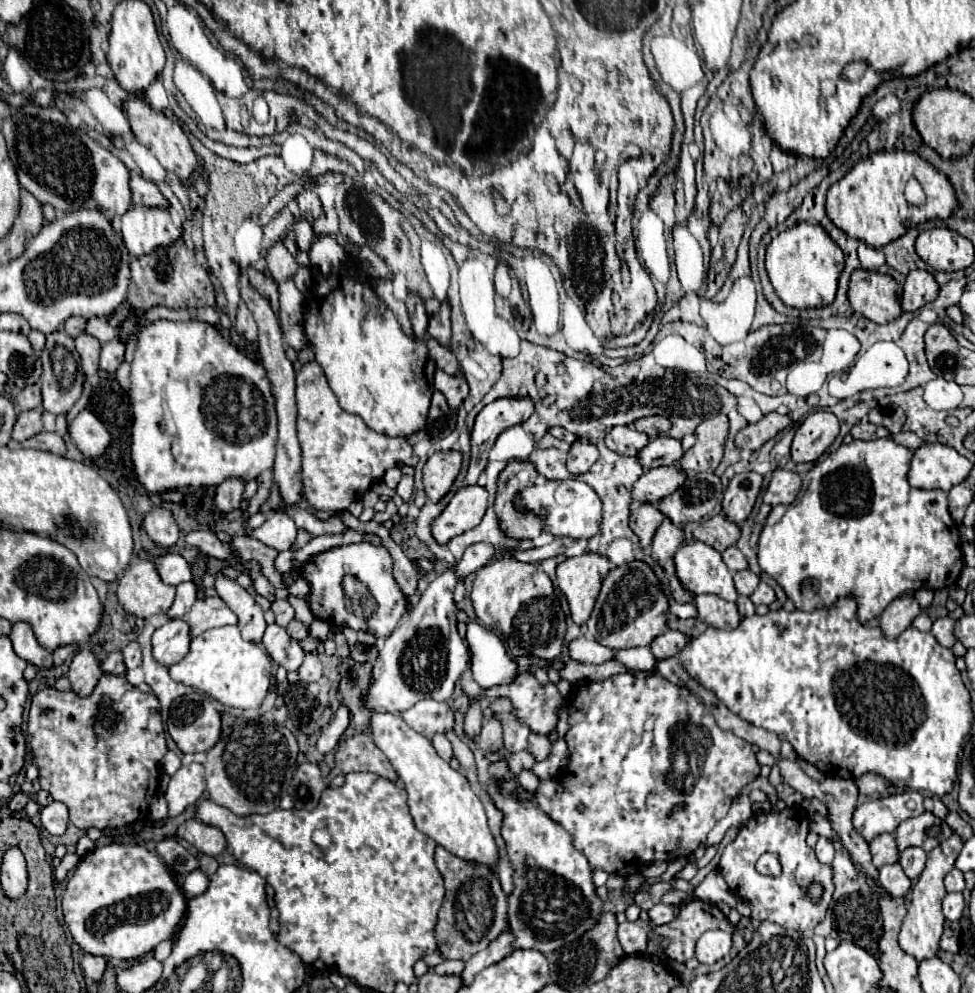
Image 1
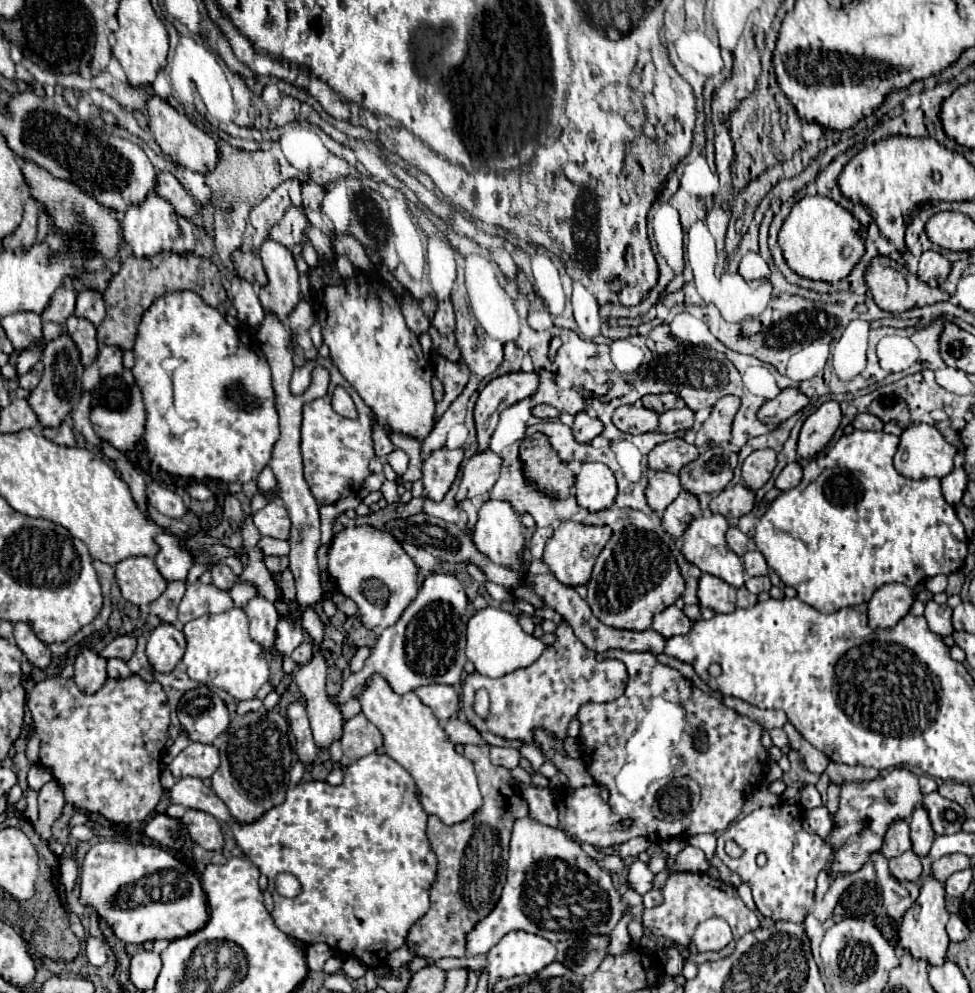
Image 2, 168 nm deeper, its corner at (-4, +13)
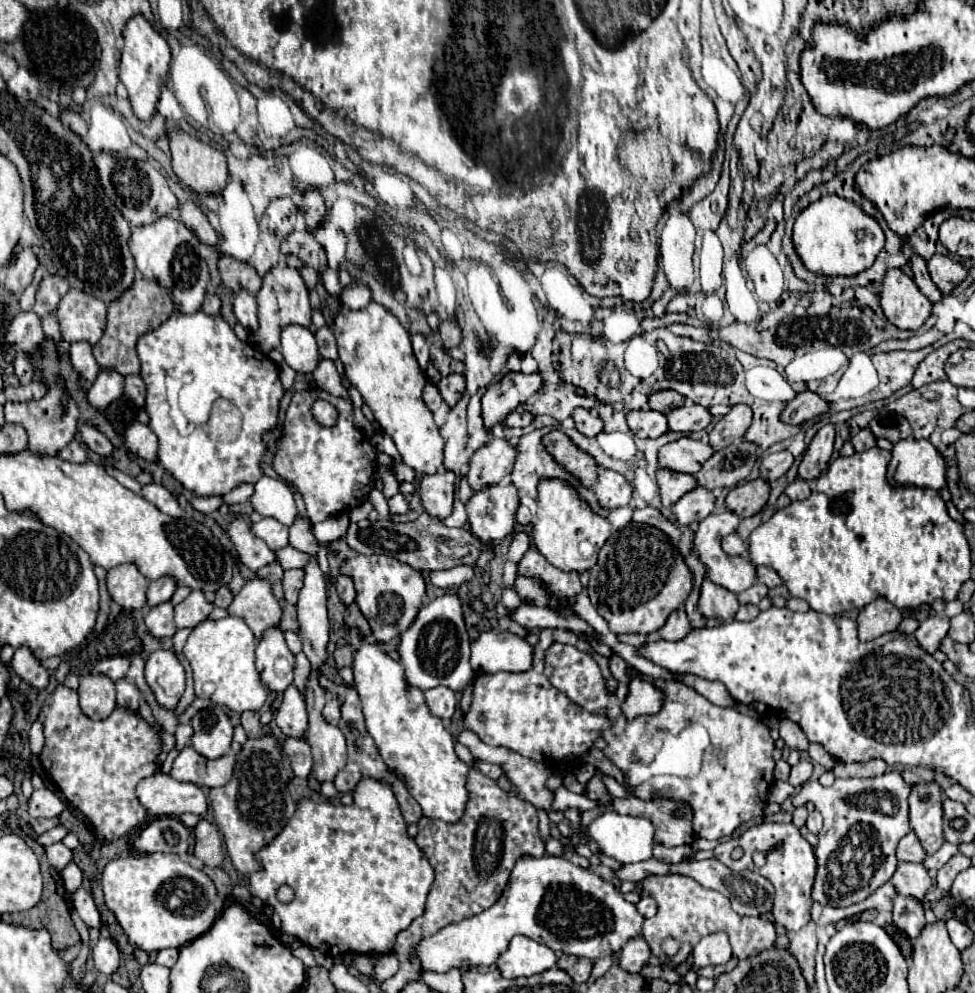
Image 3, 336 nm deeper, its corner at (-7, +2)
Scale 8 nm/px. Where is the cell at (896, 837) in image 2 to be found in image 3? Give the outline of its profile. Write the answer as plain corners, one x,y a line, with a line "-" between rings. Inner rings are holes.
911,831
911,833
907,833
901,841
899,841
899,845
897,845
897,859
899,861
911,861
911,863
923,863
923,859
925,859
925,849
921,847
921,843
919,843
919,839
917,839
917,835

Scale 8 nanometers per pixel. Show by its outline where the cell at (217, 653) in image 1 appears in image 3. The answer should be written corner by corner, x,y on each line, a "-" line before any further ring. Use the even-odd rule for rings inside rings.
225,617
219,621
207,619
199,623
183,647
183,655
193,669
195,695
217,705
225,705
235,713
261,709
267,699
267,691
255,669
255,647
255,635
239,617

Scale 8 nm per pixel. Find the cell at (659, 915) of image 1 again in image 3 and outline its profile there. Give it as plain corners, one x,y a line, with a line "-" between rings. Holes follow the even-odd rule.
641,897
641,901
637,903
637,909
643,917
653,917
657,913
657,903
653,897

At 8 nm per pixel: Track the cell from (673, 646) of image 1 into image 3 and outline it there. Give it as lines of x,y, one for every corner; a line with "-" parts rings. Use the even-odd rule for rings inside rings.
681,607
681,609
675,609
675,611
669,615
669,619
665,621
665,625
663,625
657,633
659,633
659,637
665,639
665,641
679,641
679,639
683,639
689,631
691,631
691,625
689,625
689,619
687,619
687,615
685,615
685,609

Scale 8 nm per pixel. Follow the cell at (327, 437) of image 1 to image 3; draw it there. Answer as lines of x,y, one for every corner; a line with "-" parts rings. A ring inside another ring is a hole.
307,389
291,397
283,421
283,435
275,441
273,469
301,493
311,523
325,521
331,515
361,505
373,489
375,465
377,451
355,427
349,401
337,399
323,389
-
315,399
325,399
339,411
339,419
333,427
321,427
313,419
311,405

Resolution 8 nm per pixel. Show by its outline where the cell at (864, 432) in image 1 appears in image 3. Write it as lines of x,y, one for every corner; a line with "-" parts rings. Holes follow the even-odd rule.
861,429
853,439
851,439
851,445
855,447
855,451
867,451
875,445
875,437
869,429

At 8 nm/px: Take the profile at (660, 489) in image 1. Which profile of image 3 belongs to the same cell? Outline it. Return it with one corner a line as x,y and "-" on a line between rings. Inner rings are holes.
681,437
671,445
665,445
659,449
659,465
671,471
695,475
713,453
715,451
709,443
703,443
691,437

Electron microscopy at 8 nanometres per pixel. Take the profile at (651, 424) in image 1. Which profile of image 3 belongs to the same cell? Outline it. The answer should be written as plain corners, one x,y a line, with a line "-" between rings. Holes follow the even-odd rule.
657,391
649,397
649,405
655,411
661,411
665,415
669,415
673,409
681,407
685,403
685,397
679,395
677,391

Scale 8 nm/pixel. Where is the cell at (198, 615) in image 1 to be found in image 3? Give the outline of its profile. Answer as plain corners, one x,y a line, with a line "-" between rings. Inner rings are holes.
191,591
177,607
175,607
175,623
179,629
183,627
195,627
199,625
203,619
207,619
207,615
211,613
213,605
205,601
201,591

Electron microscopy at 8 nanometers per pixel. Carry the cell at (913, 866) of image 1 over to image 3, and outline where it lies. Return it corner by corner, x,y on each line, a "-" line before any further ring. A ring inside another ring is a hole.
921,781
911,785
909,807
911,807
911,829
921,839
927,855
935,853
943,839
943,789
937,781

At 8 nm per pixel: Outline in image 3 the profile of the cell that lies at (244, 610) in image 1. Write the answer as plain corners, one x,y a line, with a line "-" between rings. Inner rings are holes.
279,627
267,629
263,639
257,643
255,665
261,683
275,693
283,693
293,683
293,661
295,655
289,651
283,631

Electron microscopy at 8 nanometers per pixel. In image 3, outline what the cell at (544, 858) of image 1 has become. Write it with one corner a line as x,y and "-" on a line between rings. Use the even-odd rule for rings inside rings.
523,857
515,863
505,895
501,895
491,909
451,923
429,939
421,939
421,943
413,947
413,955
419,961
421,971
433,973
445,973
453,967
467,969
469,965
493,965
515,935
527,935
553,951
597,961
619,953
629,939
639,937
641,925
643,915
637,907
625,901
623,895
599,875
575,867
563,857

